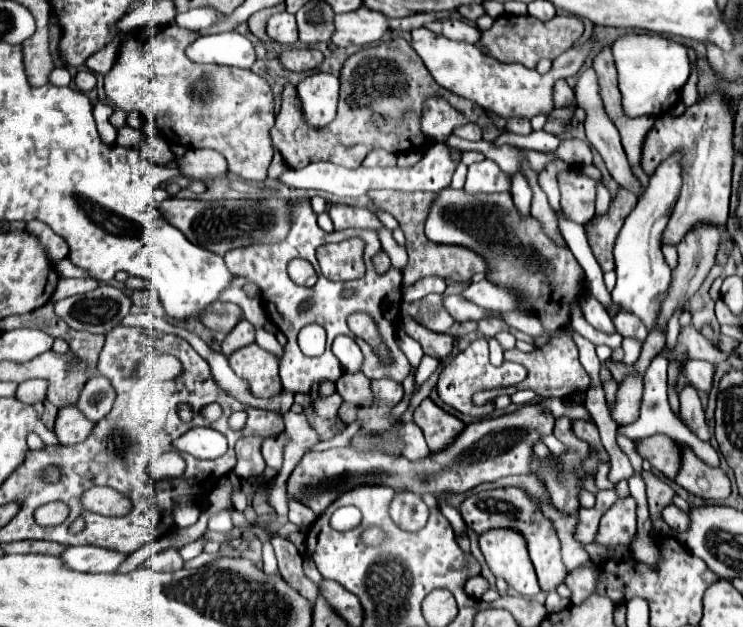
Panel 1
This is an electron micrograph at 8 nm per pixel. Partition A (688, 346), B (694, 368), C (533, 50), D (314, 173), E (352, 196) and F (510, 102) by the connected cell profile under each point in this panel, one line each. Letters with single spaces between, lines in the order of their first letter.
A
B
C
D E
F

